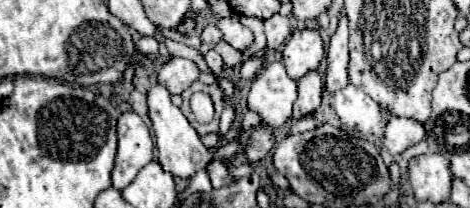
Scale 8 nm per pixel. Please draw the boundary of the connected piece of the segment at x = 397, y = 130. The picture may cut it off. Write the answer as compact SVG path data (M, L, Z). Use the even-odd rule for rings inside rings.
M391 117L385 127L385 147L391 155L403 153L407 147L417 145L421 139L425 139L425 129L415 119Z

